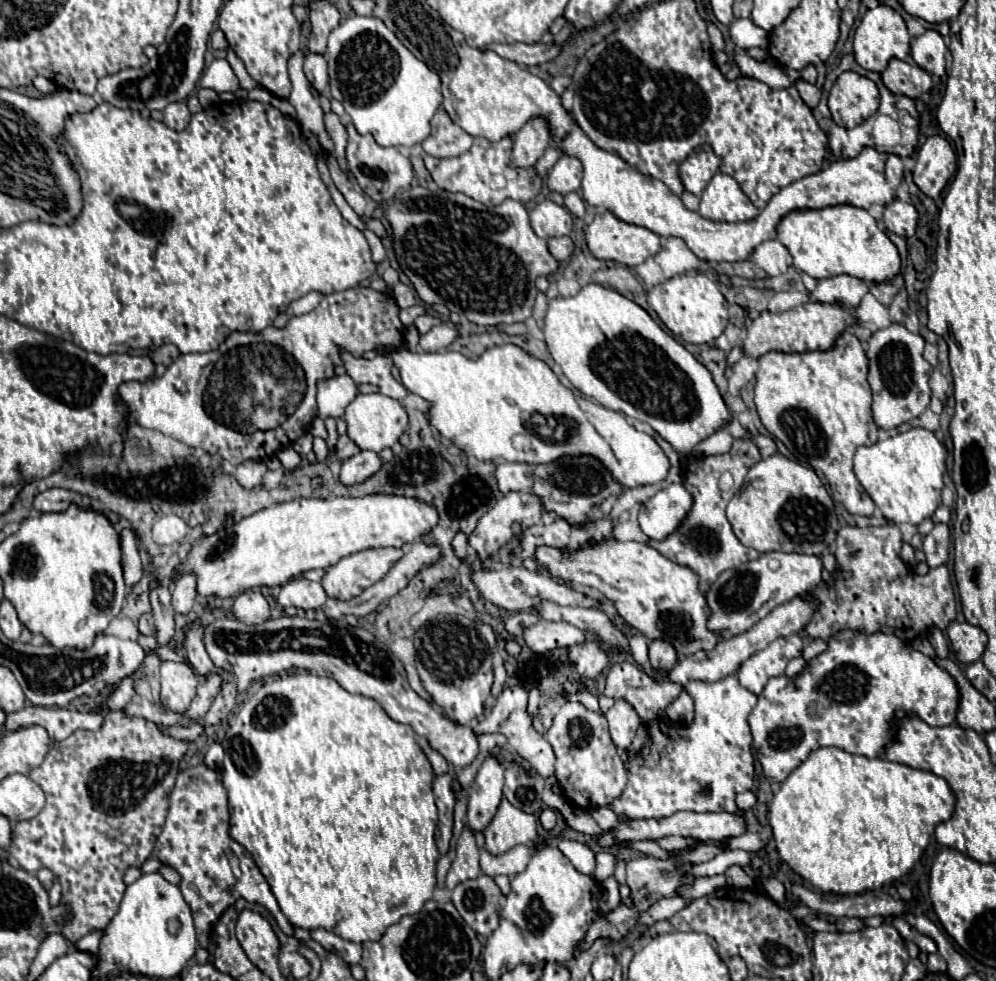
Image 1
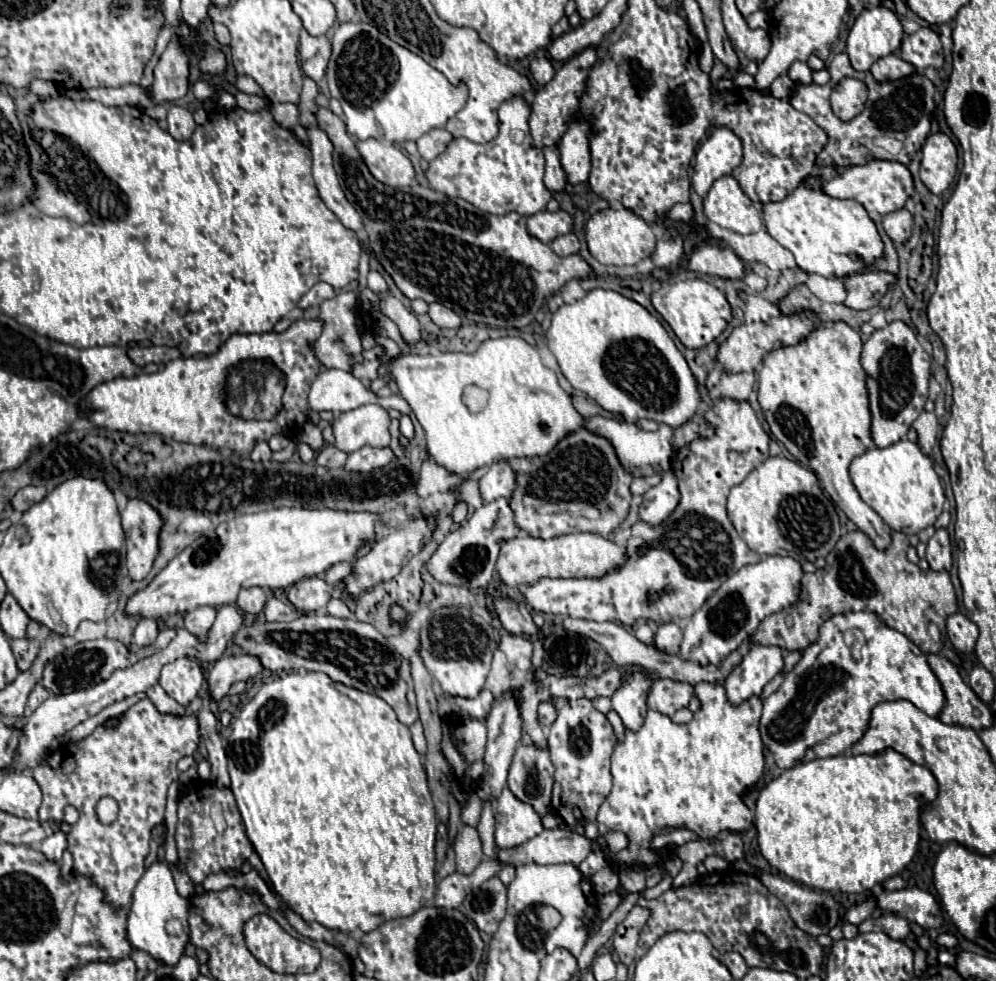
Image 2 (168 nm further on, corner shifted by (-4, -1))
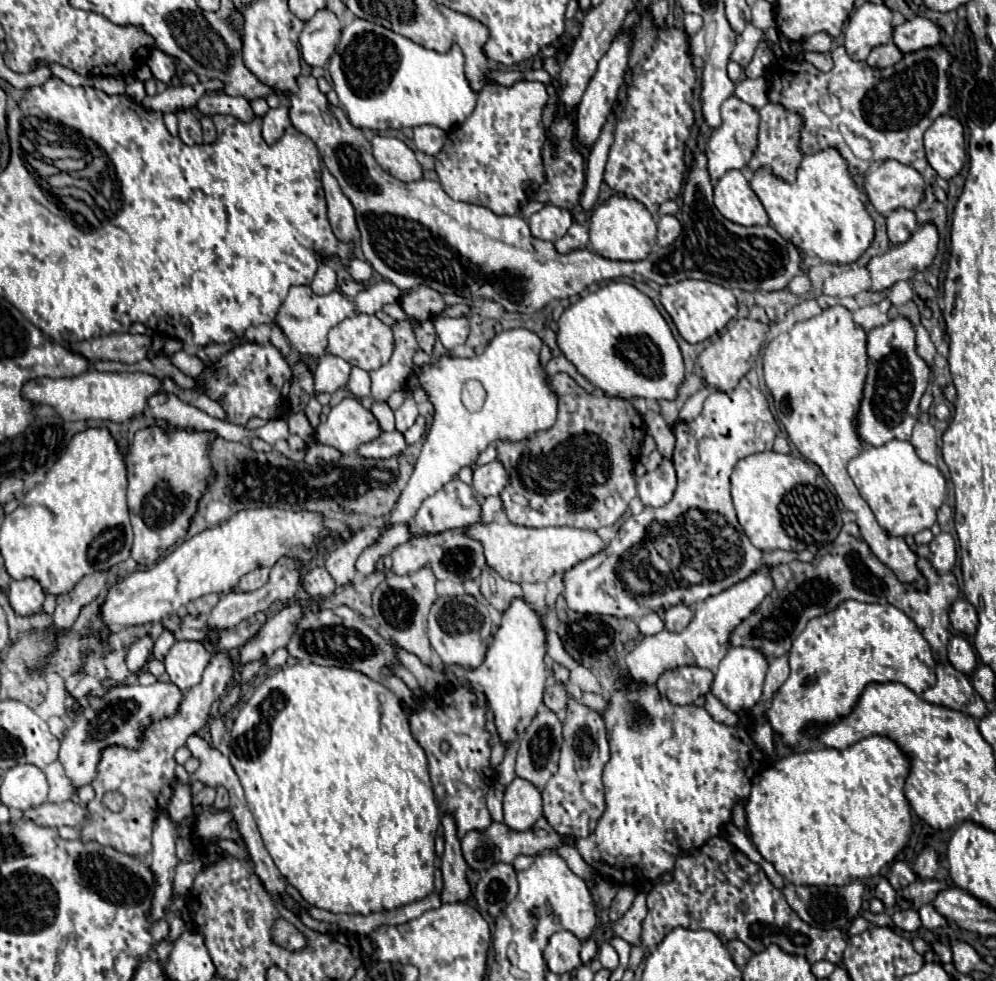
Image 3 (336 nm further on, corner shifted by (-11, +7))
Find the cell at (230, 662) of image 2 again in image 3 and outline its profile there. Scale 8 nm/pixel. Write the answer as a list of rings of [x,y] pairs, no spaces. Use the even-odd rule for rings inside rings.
[[[285,606],[277,614],[273,614],[261,626],[261,630],[239,650],[237,656],[239,664],[245,666],[253,660],[261,660],[263,656],[269,658],[275,650],[285,648],[301,614],[303,614],[301,606]]]

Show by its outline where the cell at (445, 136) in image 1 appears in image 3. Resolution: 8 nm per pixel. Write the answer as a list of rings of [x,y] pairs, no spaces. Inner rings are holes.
[[[417,126],[417,128],[413,128],[413,132],[415,132],[415,138],[413,138],[415,146],[417,146],[421,152],[431,154],[431,156],[435,156],[435,154],[443,148],[445,136],[447,136],[447,134],[445,134],[441,128],[437,128],[437,126]]]

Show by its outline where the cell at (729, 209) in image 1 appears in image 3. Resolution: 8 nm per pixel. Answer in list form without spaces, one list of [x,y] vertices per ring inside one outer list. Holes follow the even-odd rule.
[[[729,170],[715,186],[715,208],[741,226],[767,226],[769,216],[741,170]]]

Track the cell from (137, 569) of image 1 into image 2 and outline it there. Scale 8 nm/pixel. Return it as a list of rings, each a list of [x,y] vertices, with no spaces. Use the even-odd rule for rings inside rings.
[[[128,498],[122,512],[122,528],[128,544],[128,574],[132,580],[142,580],[152,570],[158,556],[158,536],[164,522],[146,500]]]

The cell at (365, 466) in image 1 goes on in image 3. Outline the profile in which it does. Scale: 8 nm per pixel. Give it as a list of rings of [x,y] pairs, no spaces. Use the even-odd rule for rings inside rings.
[[[383,432],[379,438],[371,440],[369,444],[361,444],[357,450],[359,456],[363,458],[391,458],[399,456],[407,448],[405,438],[401,432]]]

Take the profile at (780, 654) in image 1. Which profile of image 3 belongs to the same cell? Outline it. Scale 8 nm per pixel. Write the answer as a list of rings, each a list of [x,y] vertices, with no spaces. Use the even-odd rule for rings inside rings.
[[[729,648],[727,656],[721,660],[717,672],[715,672],[715,680],[711,686],[711,692],[731,710],[731,712],[741,712],[753,708],[753,704],[757,704],[757,700],[761,698],[761,688],[765,682],[765,672],[769,668],[769,662],[765,656],[761,656],[761,652],[757,652],[757,648]]]

